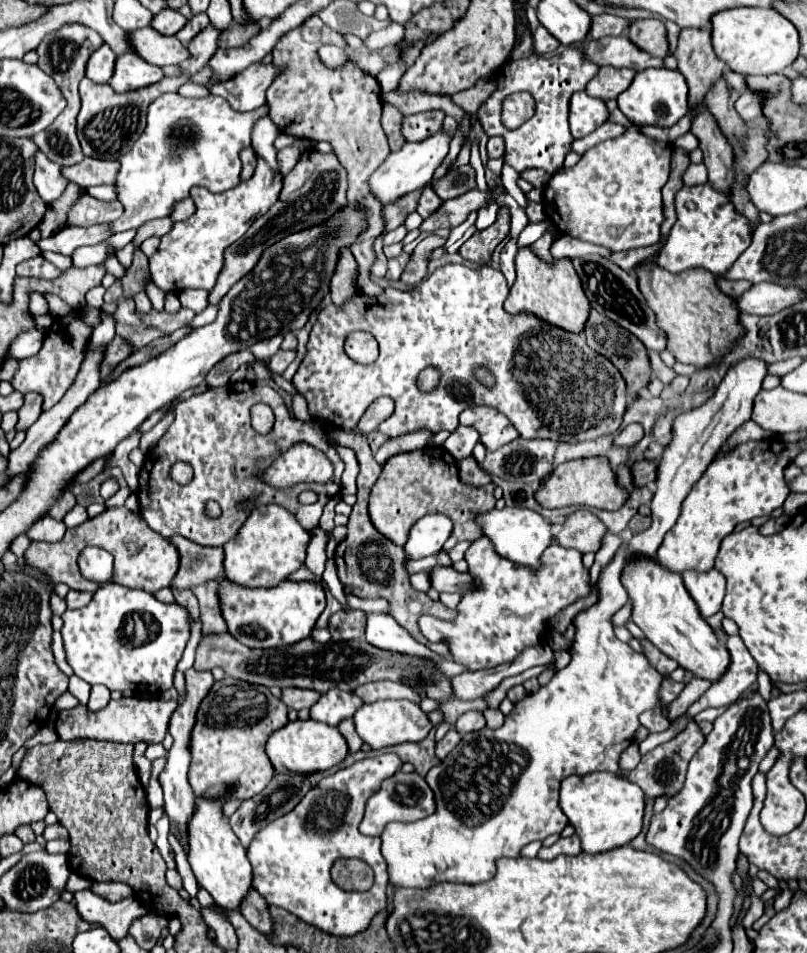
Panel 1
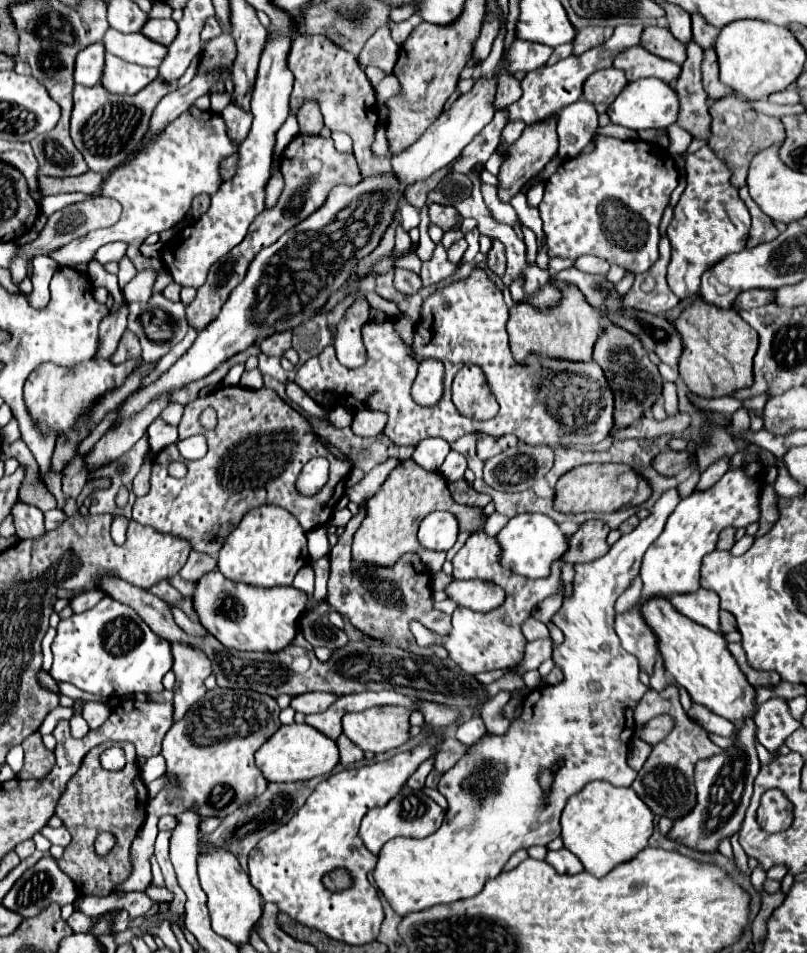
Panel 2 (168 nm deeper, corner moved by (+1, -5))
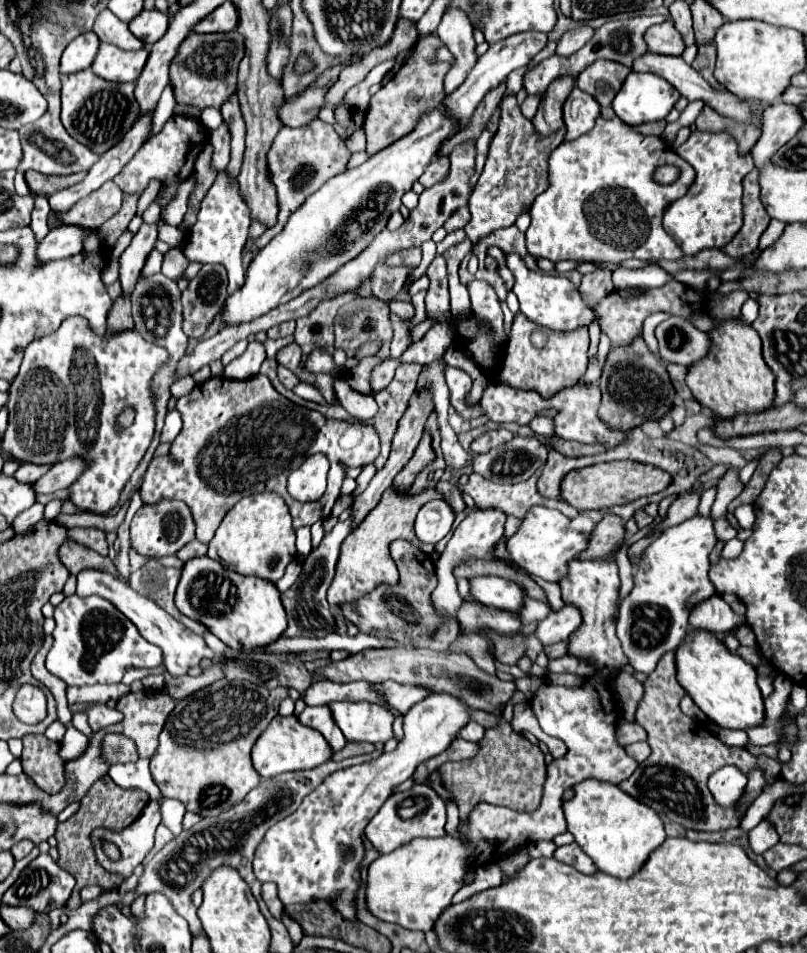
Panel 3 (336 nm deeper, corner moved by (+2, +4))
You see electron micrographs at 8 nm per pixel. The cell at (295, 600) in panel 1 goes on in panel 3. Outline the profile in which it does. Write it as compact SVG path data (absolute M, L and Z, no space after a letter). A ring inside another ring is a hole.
M194 557L184 563L176 589L176 607L186 617L204 623L230 649L252 651L274 643L284 633L286 611L280 595L272 581L234 573L210 557Z

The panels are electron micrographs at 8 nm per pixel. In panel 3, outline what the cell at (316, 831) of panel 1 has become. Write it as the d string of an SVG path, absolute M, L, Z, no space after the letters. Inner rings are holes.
M430 693L424 701L416 703L406 715L404 715L404 739L398 743L398 747L390 753L382 753L372 763L360 763L352 765L340 771L334 771L328 775L310 795L304 797L300 809L282 821L278 821L268 833L264 835L262 843L256 847L254 853L254 875L260 883L276 883L280 901L284 905L308 905L312 901L328 901L332 909L336 909L340 915L350 917L350 921L358 919L356 915L356 893L360 887L360 863L364 861L364 827L368 825L370 817L376 815L380 805L392 795L394 787L404 783L408 777L414 775L416 767L442 753L456 737L458 731L468 723L468 707L446 693Z

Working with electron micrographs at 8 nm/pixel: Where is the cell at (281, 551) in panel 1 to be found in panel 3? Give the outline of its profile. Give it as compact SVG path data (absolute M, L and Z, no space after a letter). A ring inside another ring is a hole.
M266 491L266 493L244 497L240 503L236 503L220 523L214 539L208 543L208 557L220 561L224 567L230 567L240 575L256 575L260 579L268 579L276 583L284 575L288 563L294 561L296 557L296 529L292 527L292 515L288 513L284 499L276 493Z

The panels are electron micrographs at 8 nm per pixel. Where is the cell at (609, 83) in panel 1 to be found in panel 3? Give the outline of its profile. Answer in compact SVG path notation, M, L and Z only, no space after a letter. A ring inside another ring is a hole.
M598 59L578 75L576 85L582 91L590 93L602 107L610 107L628 73L630 69L626 65L608 59Z

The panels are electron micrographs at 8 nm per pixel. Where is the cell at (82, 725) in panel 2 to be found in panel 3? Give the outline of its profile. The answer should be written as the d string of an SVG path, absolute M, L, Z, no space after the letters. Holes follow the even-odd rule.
M70 723L70 725L66 727L66 735L64 735L64 739L62 739L60 757L62 757L64 761L68 761L70 757L74 759L74 757L80 755L82 749L86 749L86 745L88 745L88 737Z

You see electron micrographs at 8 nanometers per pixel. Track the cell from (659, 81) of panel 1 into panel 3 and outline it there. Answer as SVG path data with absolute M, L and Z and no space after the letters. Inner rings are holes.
M630 73L612 101L614 113L628 125L660 121L676 105L680 93L654 73Z

